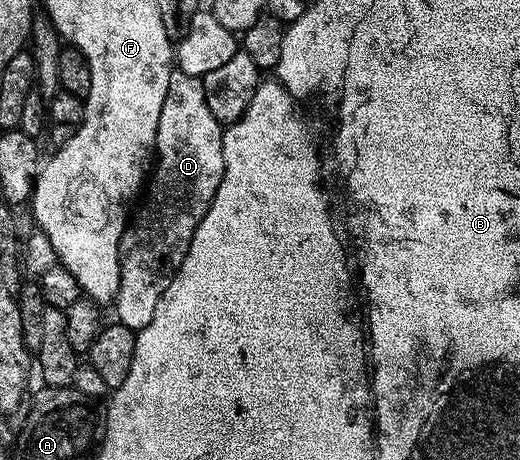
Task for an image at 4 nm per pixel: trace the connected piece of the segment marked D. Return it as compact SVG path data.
M175 74L168 85L164 105L160 109L160 125L156 129L154 142L156 162L148 179L150 196L137 204L132 218L127 222L126 231L122 234L118 250L119 285L117 293L114 294L112 310L118 314L115 315L117 322L123 323L129 331L142 331L144 325L152 321L164 289L168 289L172 277L180 269L192 245L192 237L200 221L208 213L216 197L216 189L220 189L220 181L224 177L223 130L223 124L218 122L212 109L208 109L201 78L196 75Z

